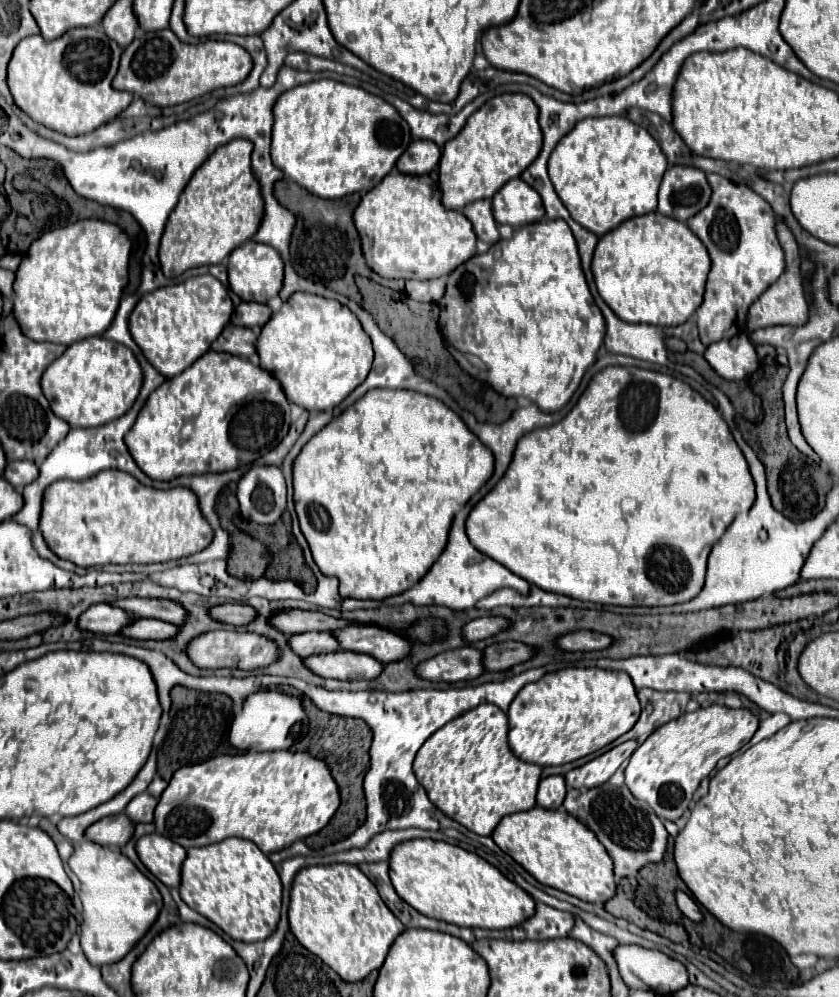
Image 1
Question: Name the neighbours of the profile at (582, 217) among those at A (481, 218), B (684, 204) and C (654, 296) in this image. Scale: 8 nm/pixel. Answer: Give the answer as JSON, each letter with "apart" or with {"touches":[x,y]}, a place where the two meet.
{"A":"apart","B":{"touches":[658,188]},"C":{"touches":[625,220]}}

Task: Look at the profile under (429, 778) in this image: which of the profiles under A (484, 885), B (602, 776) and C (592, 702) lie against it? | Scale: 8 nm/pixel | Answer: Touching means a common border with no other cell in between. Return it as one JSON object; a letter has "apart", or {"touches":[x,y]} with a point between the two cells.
{"A":"apart","B":"apart","C":{"touches":[511,748]}}

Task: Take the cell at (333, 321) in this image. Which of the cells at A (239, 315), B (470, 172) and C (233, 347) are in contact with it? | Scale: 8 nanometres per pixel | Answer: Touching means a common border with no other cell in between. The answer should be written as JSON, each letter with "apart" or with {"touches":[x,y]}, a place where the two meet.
{"A":{"touches":[267,322]},"B":"apart","C":{"touches":[255,343]}}

